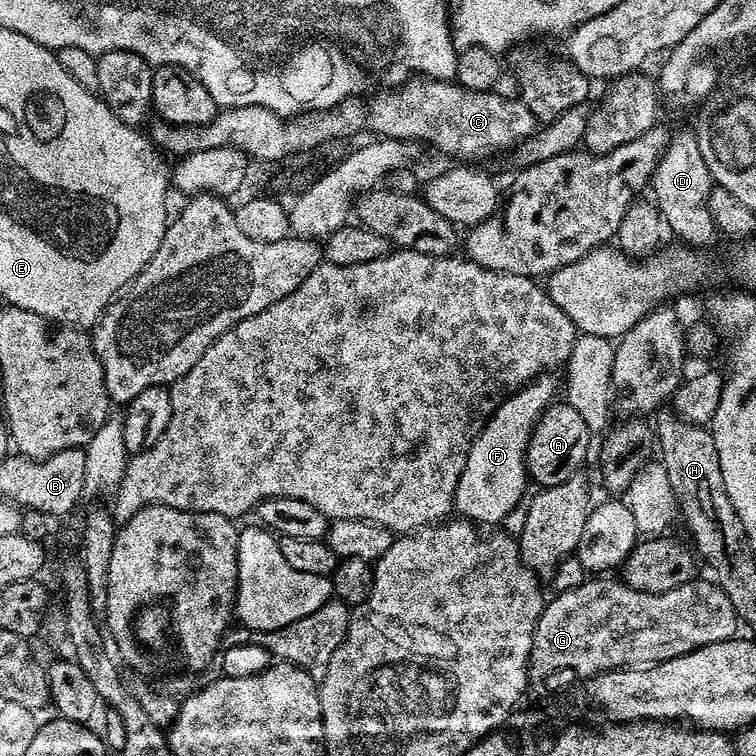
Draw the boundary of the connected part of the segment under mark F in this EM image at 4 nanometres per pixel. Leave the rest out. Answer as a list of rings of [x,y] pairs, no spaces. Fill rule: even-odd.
[[[545,374],[509,395],[489,415],[488,423],[472,443],[466,466],[462,470],[462,478],[456,487],[454,508],[463,519],[473,525],[496,524],[511,514],[512,507],[520,499],[525,499],[524,487],[530,484],[526,457],[528,444],[532,441],[532,431],[536,429],[536,421],[548,405],[557,399],[556,384],[552,378]]]

